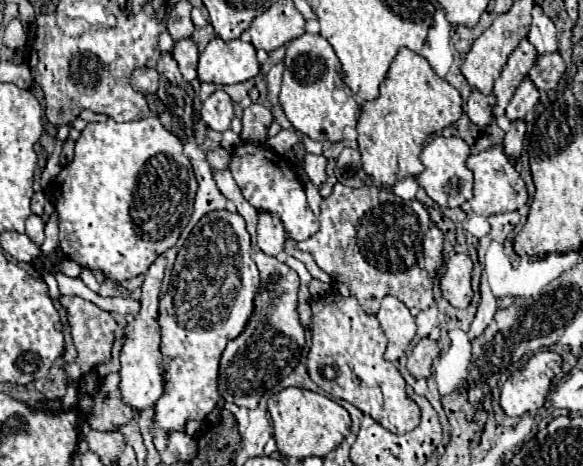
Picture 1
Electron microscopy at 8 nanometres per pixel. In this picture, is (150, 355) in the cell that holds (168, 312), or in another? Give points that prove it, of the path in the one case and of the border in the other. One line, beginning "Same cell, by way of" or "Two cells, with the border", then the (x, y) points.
Two cells, with the border (163, 393), (164, 383), (162, 374), (164, 373), (164, 365), (163, 356), (159, 349), (160, 331), (156, 322), (159, 297), (161, 295)

